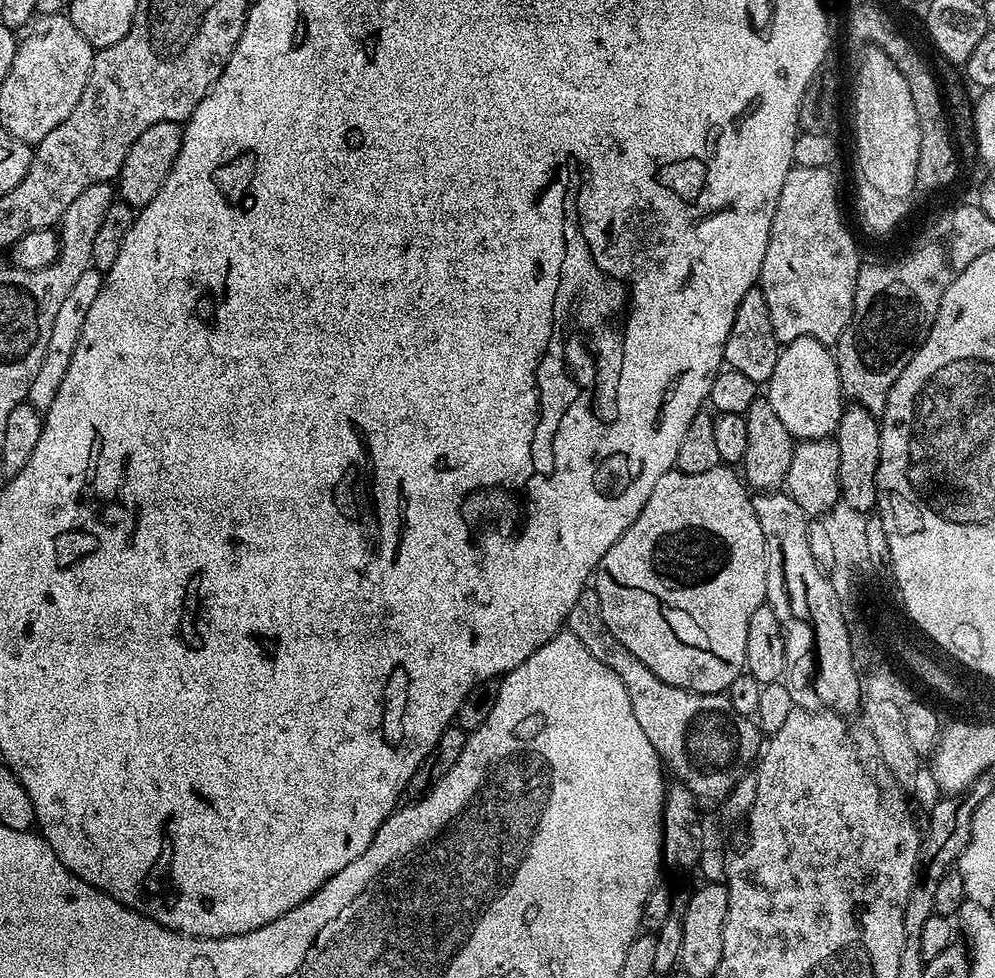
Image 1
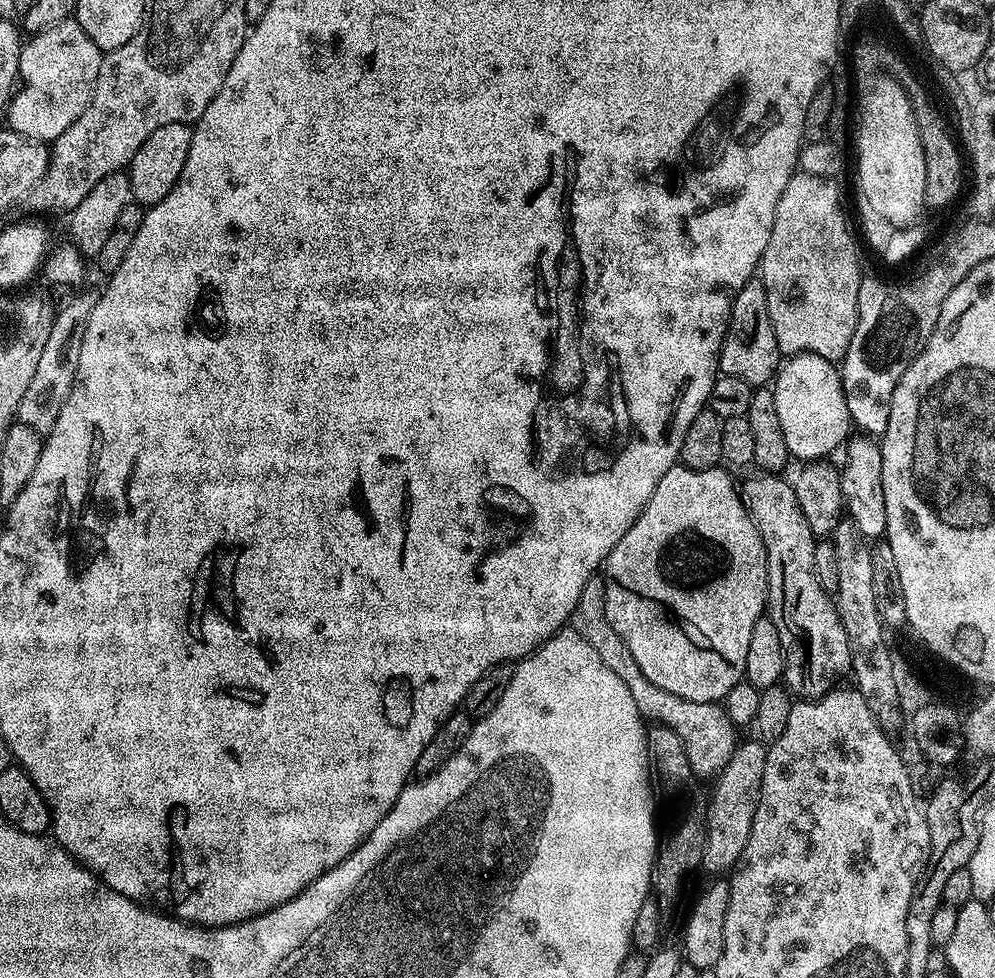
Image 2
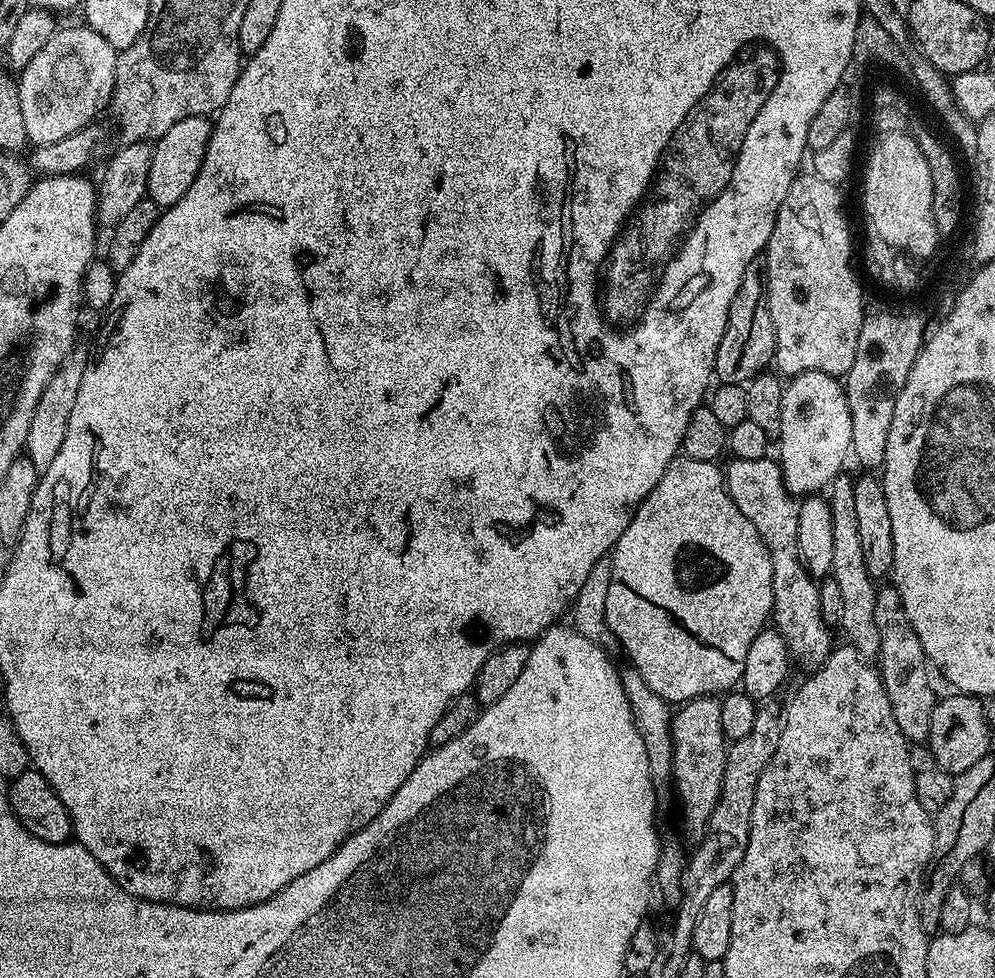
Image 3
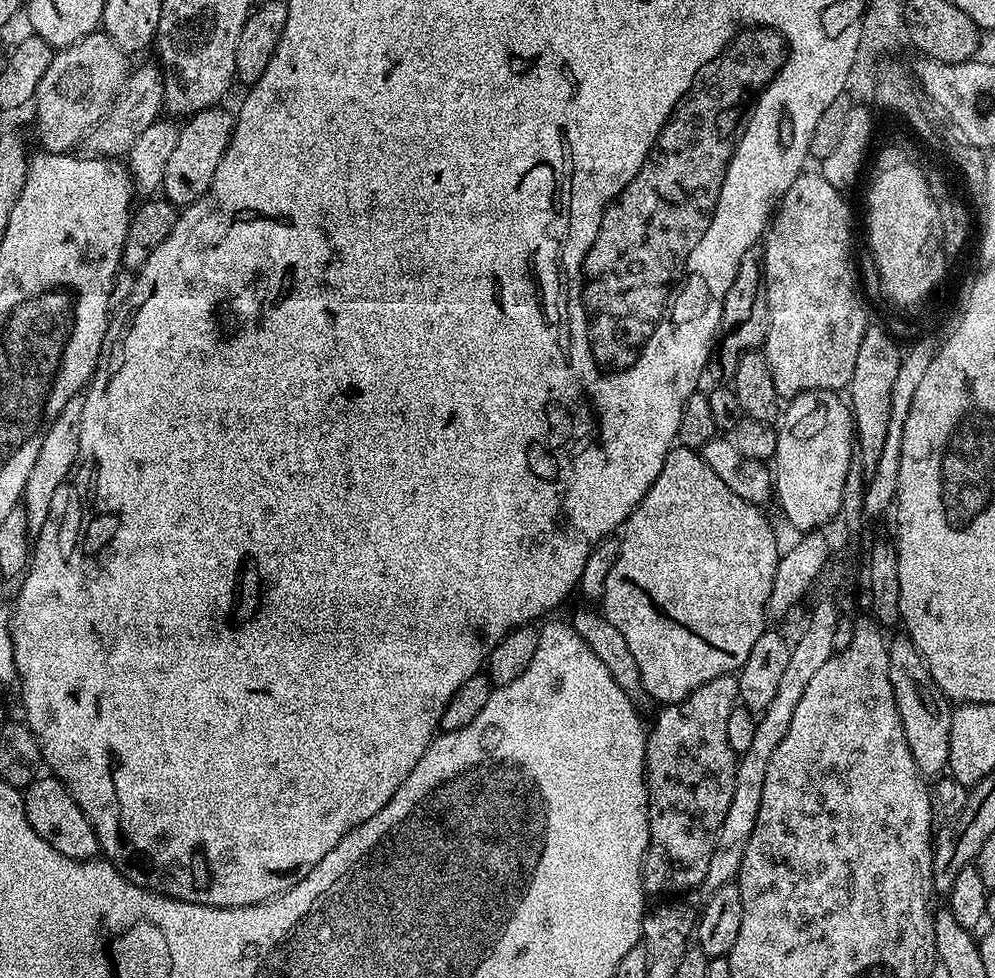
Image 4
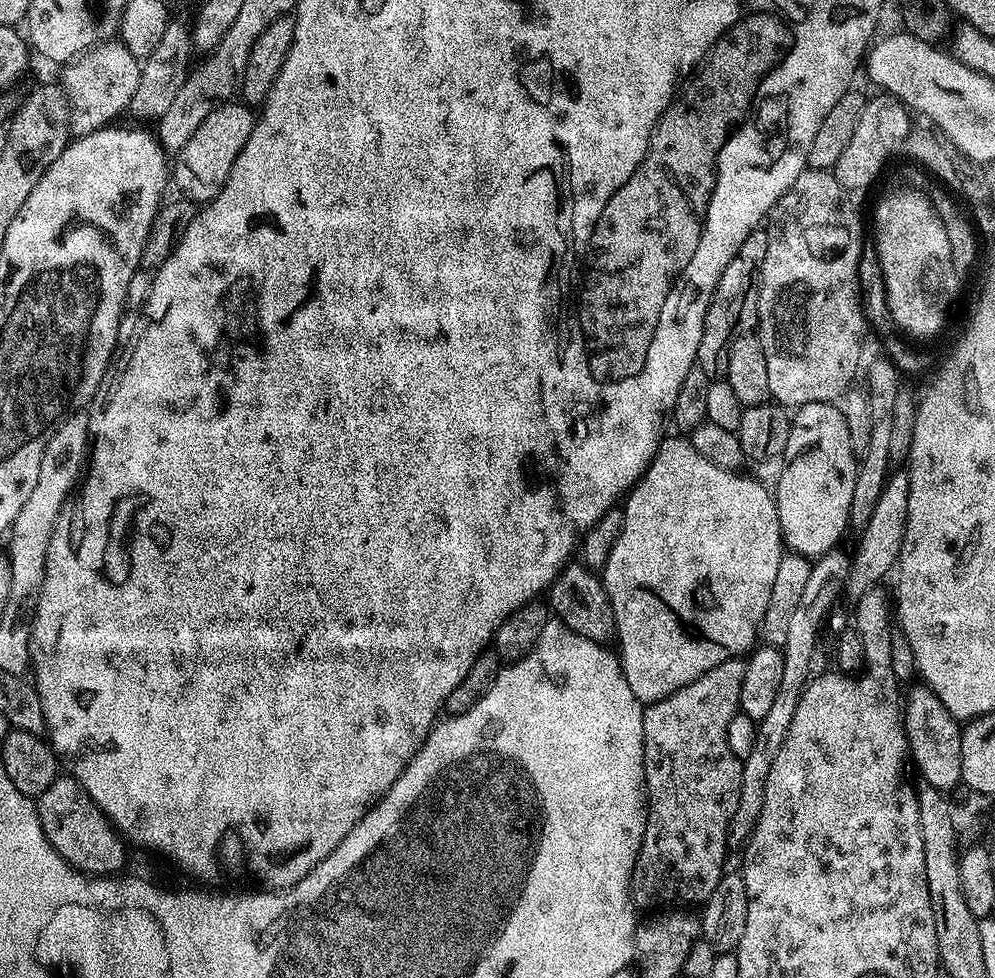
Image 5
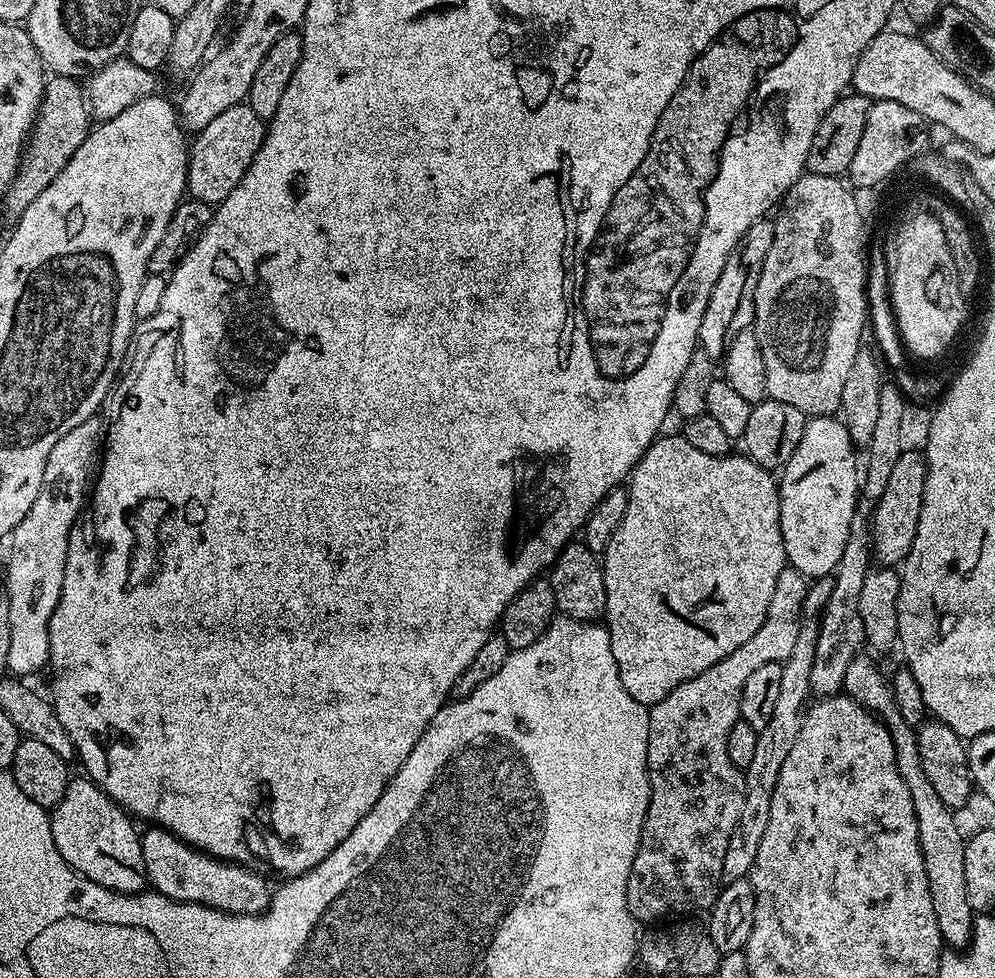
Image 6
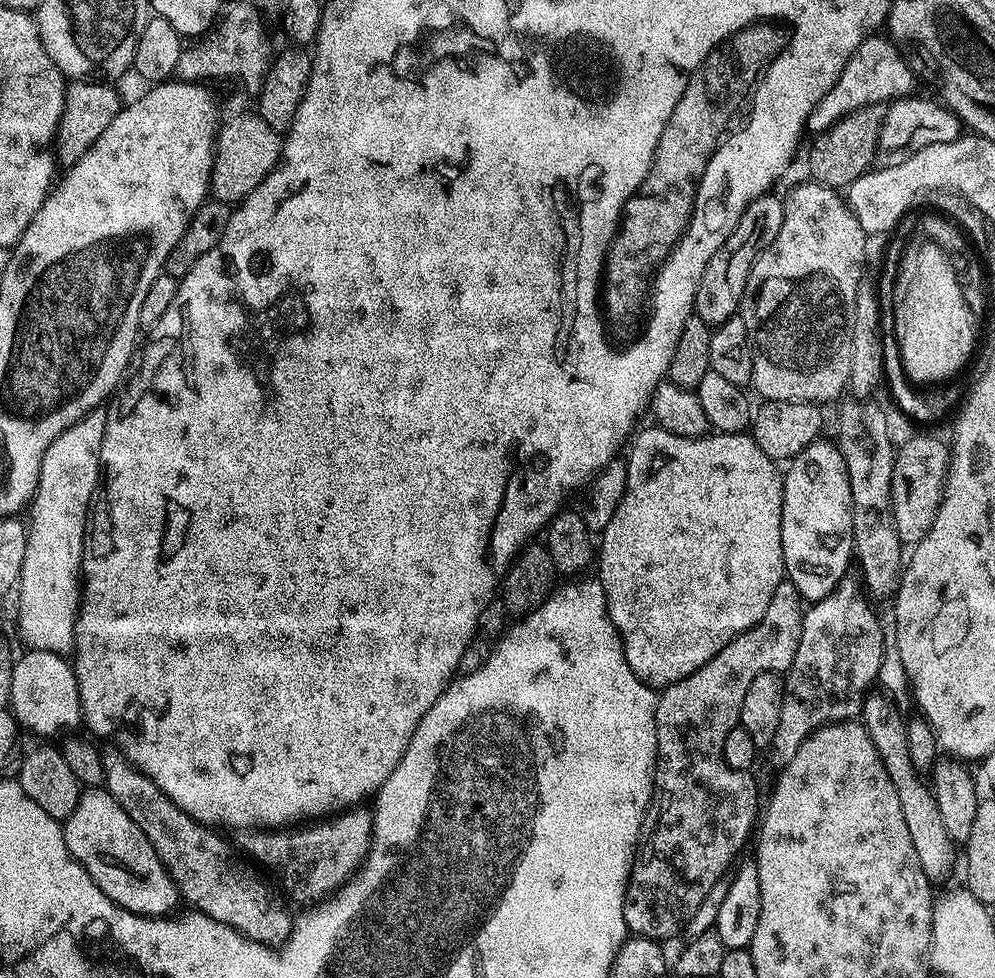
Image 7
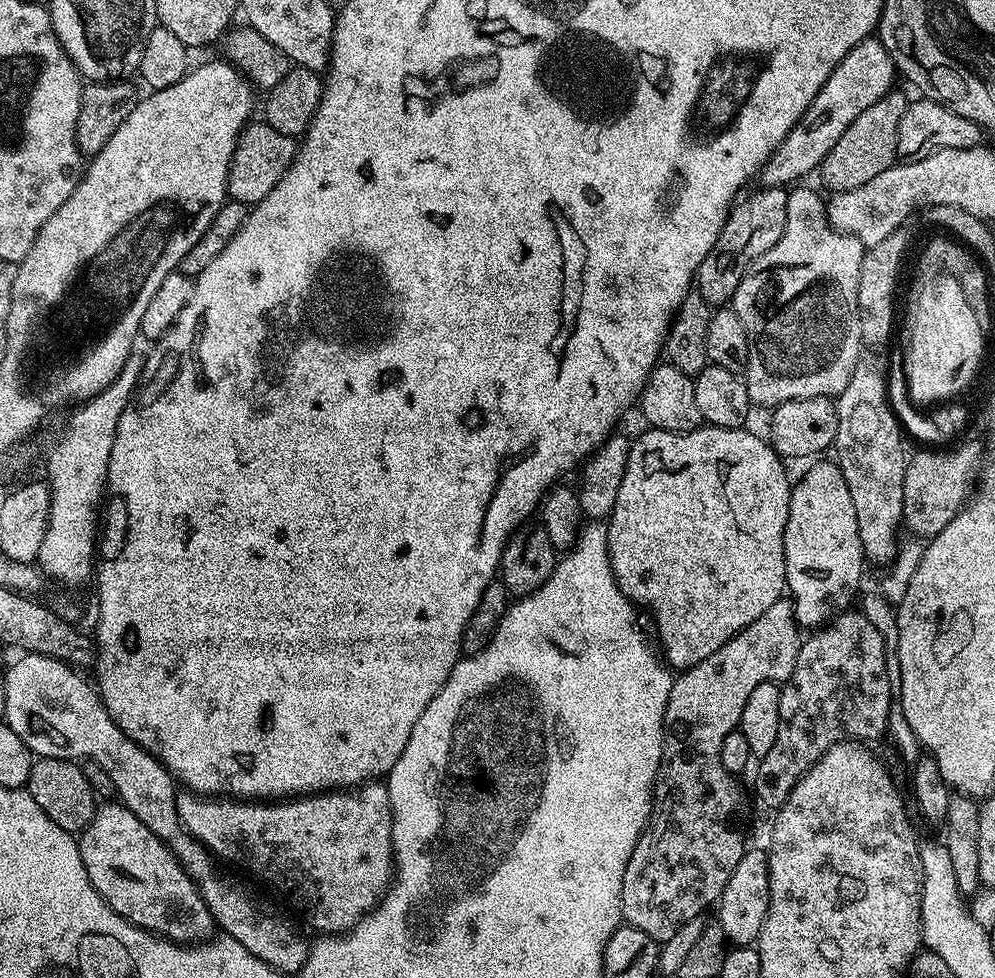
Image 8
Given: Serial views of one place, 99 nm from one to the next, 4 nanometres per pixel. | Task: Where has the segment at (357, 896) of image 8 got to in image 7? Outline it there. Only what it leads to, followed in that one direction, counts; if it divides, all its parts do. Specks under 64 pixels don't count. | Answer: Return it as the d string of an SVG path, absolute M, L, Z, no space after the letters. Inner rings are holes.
M357 806L329 819L327 822L318 822L306 832L300 830L268 830L252 844L252 852L268 868L273 868L280 875L284 888L300 903L300 906L319 902L336 891L341 884L351 877L352 873L364 862L370 839L372 837L372 814L367 807Z

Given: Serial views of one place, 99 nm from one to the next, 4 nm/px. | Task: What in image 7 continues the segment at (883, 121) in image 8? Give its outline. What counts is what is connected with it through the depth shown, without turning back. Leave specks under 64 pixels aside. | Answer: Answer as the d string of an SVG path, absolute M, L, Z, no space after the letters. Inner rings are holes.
M868 104L864 108L855 108L849 116L834 122L825 132L815 137L816 141L808 148L808 172L813 181L825 184L827 188L847 189L863 172L869 171L872 158L878 154L878 134L884 104Z

